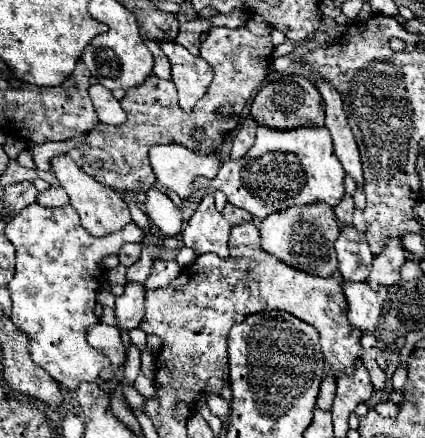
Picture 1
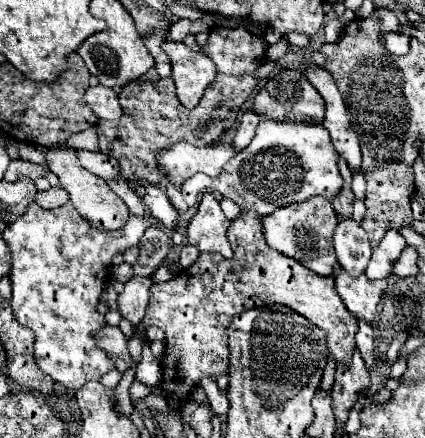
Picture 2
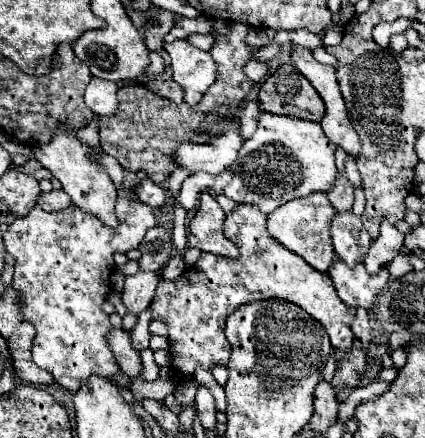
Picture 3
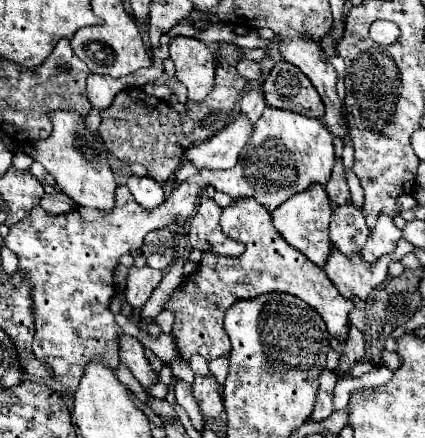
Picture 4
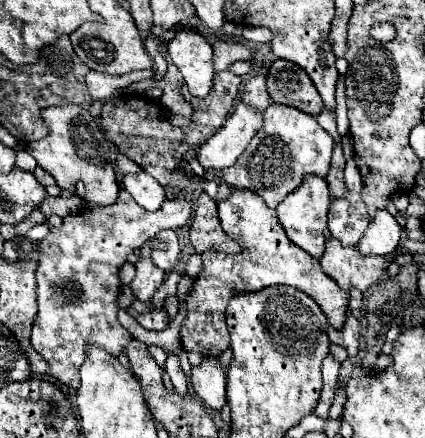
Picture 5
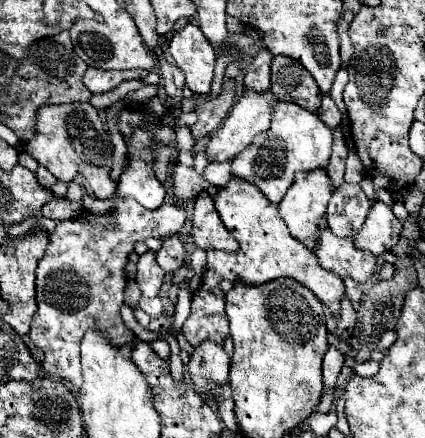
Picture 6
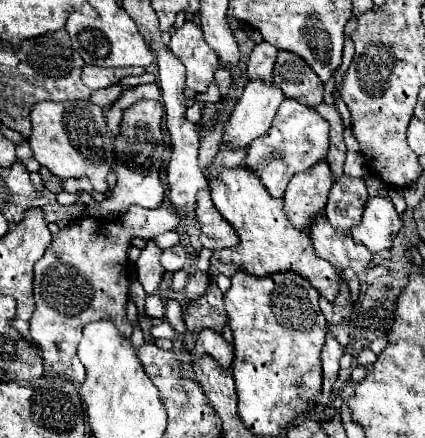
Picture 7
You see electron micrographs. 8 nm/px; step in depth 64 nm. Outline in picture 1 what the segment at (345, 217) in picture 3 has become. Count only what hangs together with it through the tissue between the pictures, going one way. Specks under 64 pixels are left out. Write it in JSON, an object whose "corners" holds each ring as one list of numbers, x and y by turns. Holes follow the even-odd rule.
{"corners":[[342,226,336,240,338,270,346,280,366,280,372,264,372,252,366,242,366,234,354,226]]}

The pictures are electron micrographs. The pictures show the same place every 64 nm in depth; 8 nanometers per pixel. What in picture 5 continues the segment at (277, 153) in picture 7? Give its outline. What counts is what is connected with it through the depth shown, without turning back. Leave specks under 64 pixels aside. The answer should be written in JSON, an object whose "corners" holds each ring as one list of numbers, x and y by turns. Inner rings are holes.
{"corners":[[272,102,264,112,264,128,252,138,248,148,240,154,232,168,224,170,224,180,230,186,254,190,264,198,270,208,276,208,288,192,296,190,304,174,326,176,330,168,330,156,334,140,332,136,316,122,314,116,290,108,284,104],[234,170,238,178,234,178]]}

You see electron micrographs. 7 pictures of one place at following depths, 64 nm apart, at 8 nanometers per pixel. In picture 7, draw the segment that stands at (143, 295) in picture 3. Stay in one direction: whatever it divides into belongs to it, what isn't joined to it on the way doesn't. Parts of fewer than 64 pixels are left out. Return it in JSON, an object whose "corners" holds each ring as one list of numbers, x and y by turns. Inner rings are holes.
{"corners":[[146,240,146,246,142,248,142,254,136,262,138,280,148,294,156,294,164,274,164,268,160,264,160,254,162,254,162,248,154,240]]}

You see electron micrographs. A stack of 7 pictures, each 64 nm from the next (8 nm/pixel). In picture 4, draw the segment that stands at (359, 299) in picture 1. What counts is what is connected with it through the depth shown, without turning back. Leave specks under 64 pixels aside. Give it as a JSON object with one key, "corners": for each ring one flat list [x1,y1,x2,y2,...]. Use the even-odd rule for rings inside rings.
{"corners":[[332,248,324,272,344,298,360,296,366,300,370,292,386,280,392,258,394,254,388,254,376,260,376,264,364,264,362,256,344,256,338,248]]}

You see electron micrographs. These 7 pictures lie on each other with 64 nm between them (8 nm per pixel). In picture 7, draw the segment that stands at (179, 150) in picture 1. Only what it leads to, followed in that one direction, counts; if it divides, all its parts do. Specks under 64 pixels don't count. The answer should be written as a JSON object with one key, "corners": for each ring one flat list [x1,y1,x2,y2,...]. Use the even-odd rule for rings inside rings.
{"corners":[[250,80,226,124,224,142,234,148,248,146,254,138,268,132,282,100,284,92,274,84]]}

